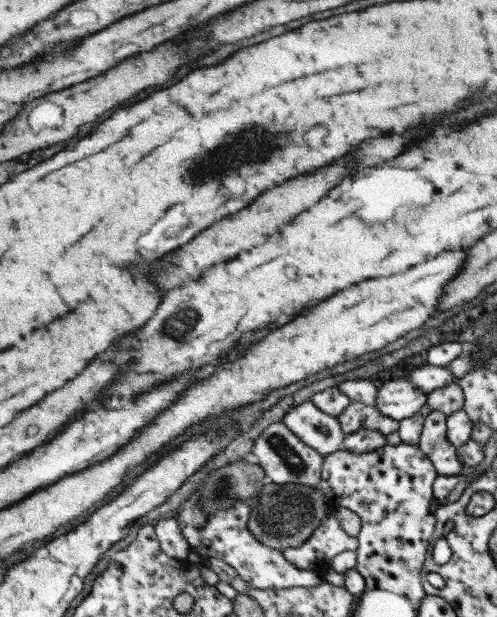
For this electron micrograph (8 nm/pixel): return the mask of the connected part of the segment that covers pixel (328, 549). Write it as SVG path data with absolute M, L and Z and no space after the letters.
M331 516L317 527L306 543L297 548L288 548L285 555L298 568L322 575L332 566L335 556L345 551L356 551L359 545L358 537L352 537L339 520Z

